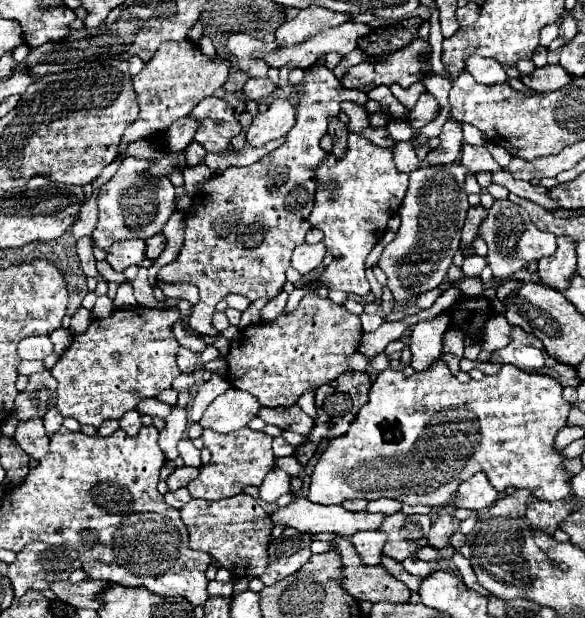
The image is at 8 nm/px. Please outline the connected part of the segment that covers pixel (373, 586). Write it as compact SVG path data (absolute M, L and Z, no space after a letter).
M335 538L335 552L341 556L341 584L355 600L367 602L409 602L409 588L395 580L383 566L363 566L349 540Z

